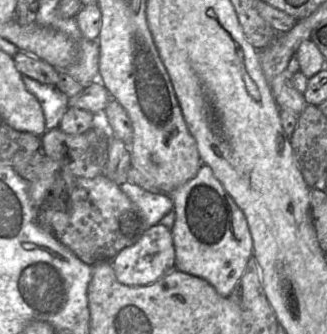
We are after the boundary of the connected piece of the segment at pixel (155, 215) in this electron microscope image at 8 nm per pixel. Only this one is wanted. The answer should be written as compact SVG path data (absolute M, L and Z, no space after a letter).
M129 181L120 185L120 188L138 208L147 229L159 224L174 209L169 194L149 192Z

